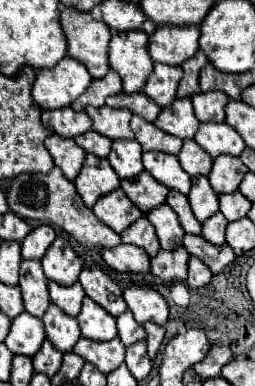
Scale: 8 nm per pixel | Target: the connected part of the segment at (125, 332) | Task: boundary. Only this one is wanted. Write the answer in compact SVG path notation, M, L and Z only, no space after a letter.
M125 310L121 316L117 316L117 328L119 328L119 338L125 346L131 346L139 340L145 340L145 330L141 324L135 322L131 310Z

